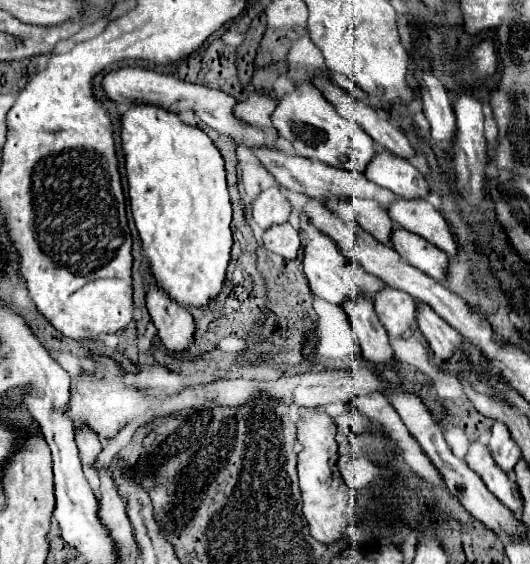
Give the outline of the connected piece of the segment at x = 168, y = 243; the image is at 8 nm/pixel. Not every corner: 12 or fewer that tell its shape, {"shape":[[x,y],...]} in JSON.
{"shape":[[176,112],[120,118],[130,208],[168,350],[220,294],[224,160]]}

